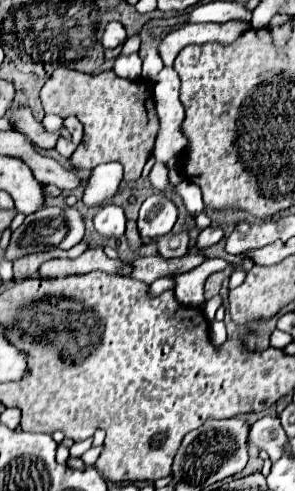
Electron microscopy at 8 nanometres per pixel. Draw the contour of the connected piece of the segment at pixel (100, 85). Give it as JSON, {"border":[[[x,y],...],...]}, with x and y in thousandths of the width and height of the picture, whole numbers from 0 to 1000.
{"border":[[[200,136],[146,173],[139,206],[153,230],[186,230],[214,242],[254,234],[281,251],[281,287],[241,316],[254,344],[315,344],[336,332],[397,328],[424,344],[424,369],[464,369],[478,360],[478,344],[512,316],[539,267],[539,246],[498,165],[444,169],[437,161],[390,153],[390,145],[288,153]]]}

